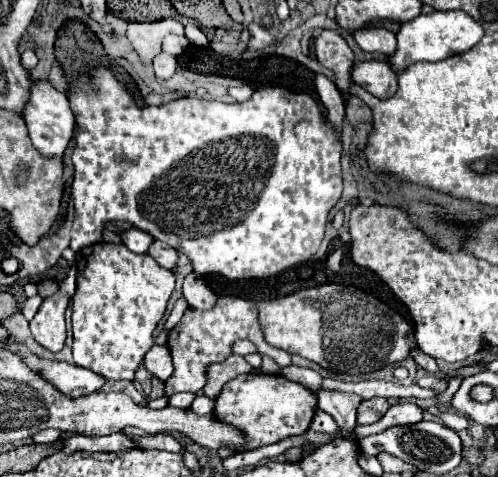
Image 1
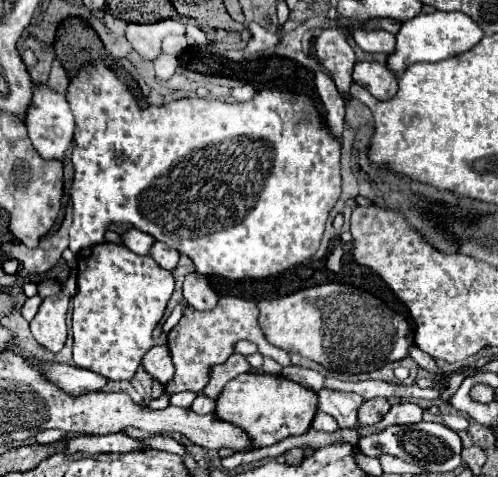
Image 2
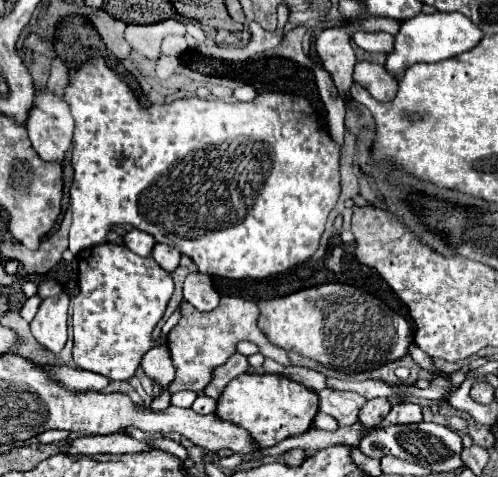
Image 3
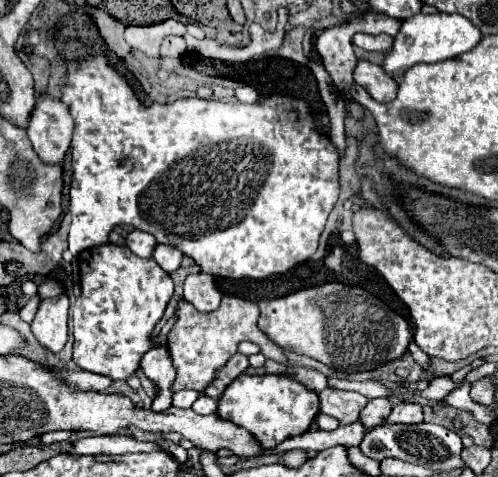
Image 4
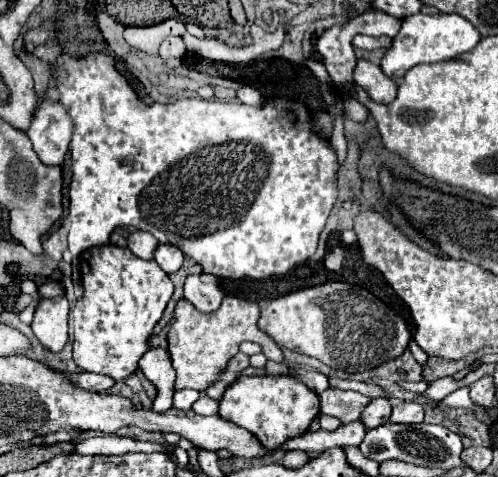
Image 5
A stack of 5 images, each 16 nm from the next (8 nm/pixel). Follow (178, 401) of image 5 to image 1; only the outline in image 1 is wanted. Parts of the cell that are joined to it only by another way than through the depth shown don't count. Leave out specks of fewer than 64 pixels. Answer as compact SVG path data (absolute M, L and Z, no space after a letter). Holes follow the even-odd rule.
M180 392L180 394L168 398L168 406L174 406L174 408L190 408L192 400L194 400L194 394L190 394L190 392L184 392L182 394Z

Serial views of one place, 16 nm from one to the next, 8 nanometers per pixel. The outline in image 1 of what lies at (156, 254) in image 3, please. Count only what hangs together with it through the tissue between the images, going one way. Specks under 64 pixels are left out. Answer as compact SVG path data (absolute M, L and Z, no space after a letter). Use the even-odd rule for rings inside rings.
M154 240L154 242L150 244L148 256L152 256L160 266L170 268L170 270L176 266L176 258L178 258L176 250L170 248L166 242L160 242L160 240Z

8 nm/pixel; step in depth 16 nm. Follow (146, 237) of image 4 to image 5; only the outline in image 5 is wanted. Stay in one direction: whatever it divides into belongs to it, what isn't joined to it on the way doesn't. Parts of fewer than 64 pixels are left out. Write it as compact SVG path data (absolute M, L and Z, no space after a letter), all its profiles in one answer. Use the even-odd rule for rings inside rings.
M136 230L136 232L132 232L128 238L126 238L126 242L128 242L128 248L136 254L136 256L140 256L140 258L144 258L144 260L152 260L154 258L154 250L156 250L156 238L152 236L152 234L148 234L148 232L140 232L140 230Z

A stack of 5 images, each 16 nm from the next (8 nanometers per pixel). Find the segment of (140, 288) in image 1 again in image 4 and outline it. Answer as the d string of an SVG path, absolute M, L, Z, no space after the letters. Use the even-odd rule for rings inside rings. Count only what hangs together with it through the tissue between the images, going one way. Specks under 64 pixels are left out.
M102 244L80 252L78 266L80 266L82 294L74 300L74 310L72 310L74 362L82 370L104 374L112 380L128 380L136 372L140 358L152 346L152 330L162 318L168 300L172 298L174 282L170 274L164 272L152 258L144 260L134 252L128 252L126 246L116 246L116 244Z

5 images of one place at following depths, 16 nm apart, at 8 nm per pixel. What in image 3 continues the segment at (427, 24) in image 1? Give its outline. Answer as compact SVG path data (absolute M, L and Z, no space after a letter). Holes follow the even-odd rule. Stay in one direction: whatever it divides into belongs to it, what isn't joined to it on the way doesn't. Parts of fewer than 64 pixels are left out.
M434 12L434 14L418 14L406 22L402 22L400 32L396 34L396 46L394 52L388 54L386 58L386 68L392 72L396 78L406 72L408 66L416 62L440 62L452 56L458 56L462 52L472 50L480 38L482 30L468 18L462 16L460 12Z

